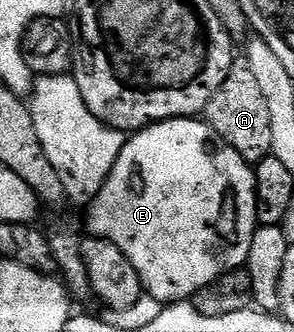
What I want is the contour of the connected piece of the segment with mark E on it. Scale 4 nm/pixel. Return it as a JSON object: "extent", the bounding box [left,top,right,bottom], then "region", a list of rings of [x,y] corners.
{"extent":[86,118,257,305],"region":[[[202,118],[167,119],[164,123],[152,123],[150,127],[134,132],[124,142],[121,153],[101,189],[101,193],[97,193],[97,197],[86,208],[86,211],[86,234],[117,245],[117,249],[121,249],[121,253],[125,253],[125,257],[129,257],[129,265],[133,265],[133,269],[137,269],[137,277],[141,277],[141,285],[146,294],[152,295],[164,305],[181,303],[191,300],[197,293],[197,289],[205,289],[205,285],[217,281],[217,277],[230,271],[240,270],[246,264],[250,245],[257,228],[255,221],[255,172],[252,164],[246,163],[241,157],[241,153],[237,153],[237,149],[233,149],[228,143],[218,138],[211,130],[211,126]]]}

